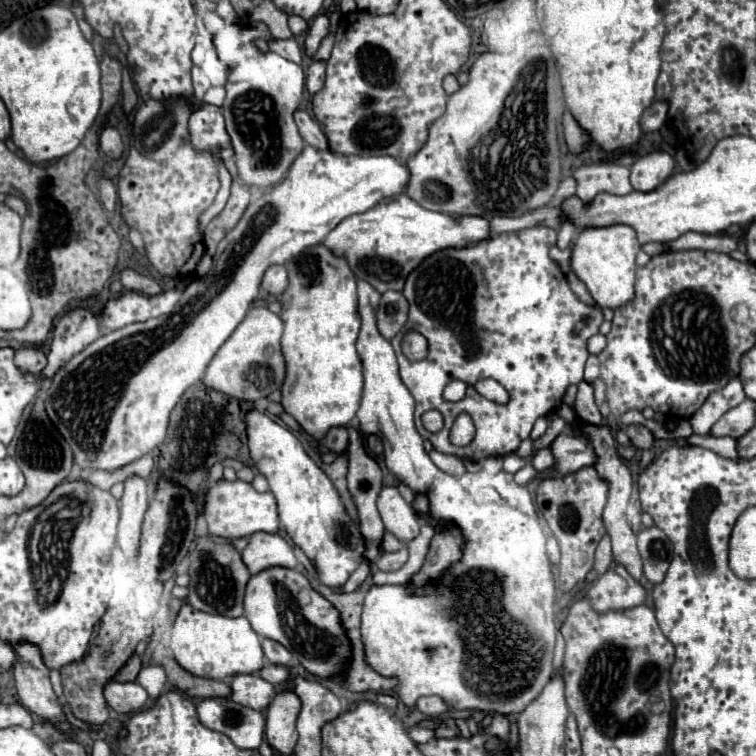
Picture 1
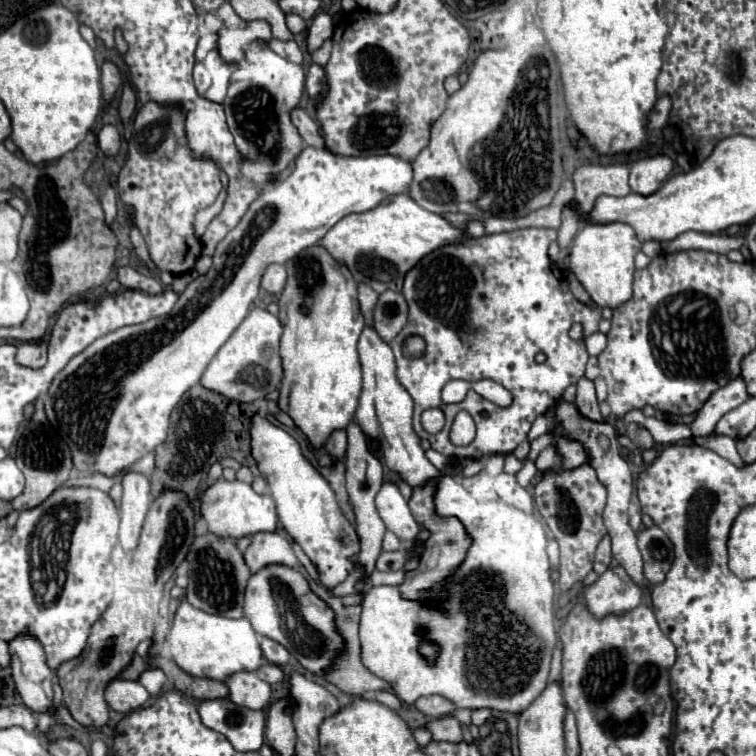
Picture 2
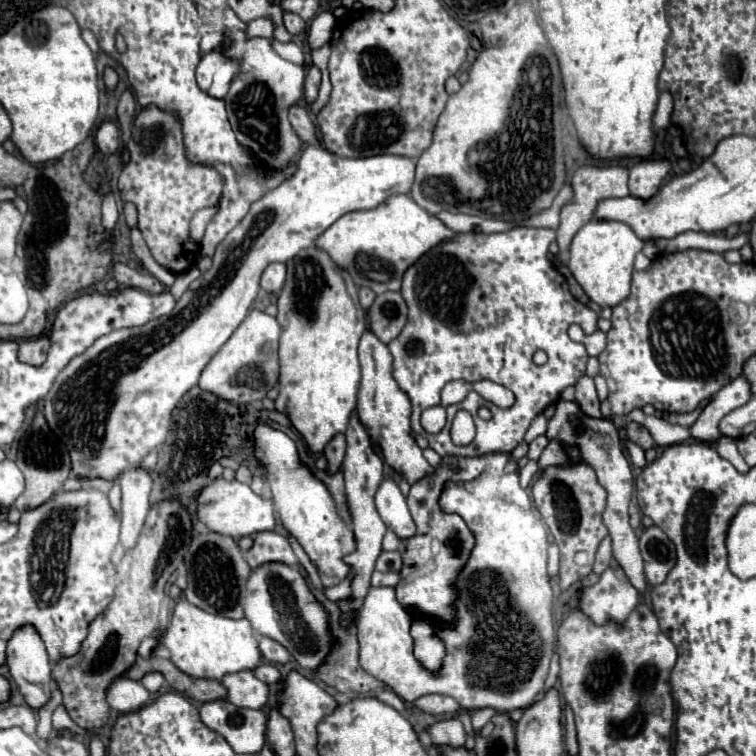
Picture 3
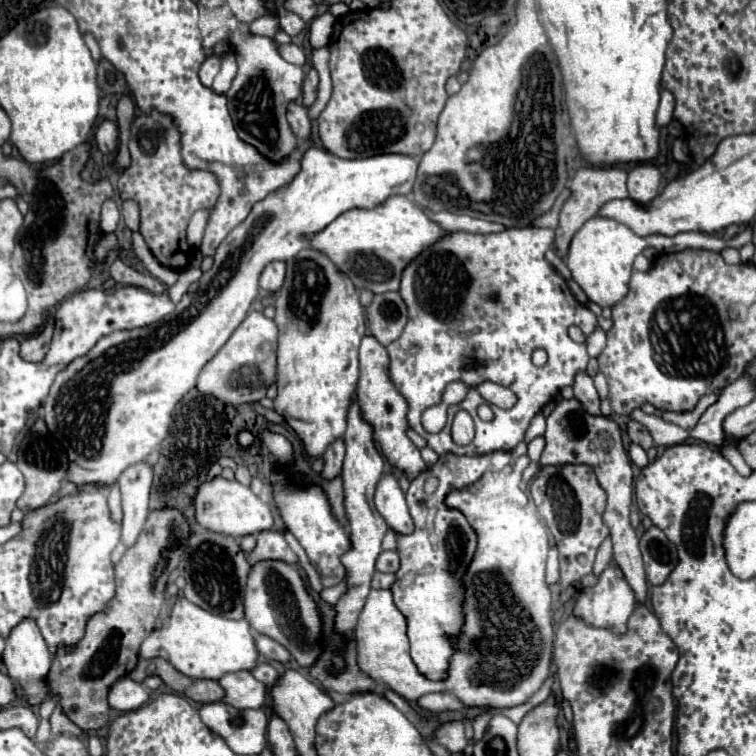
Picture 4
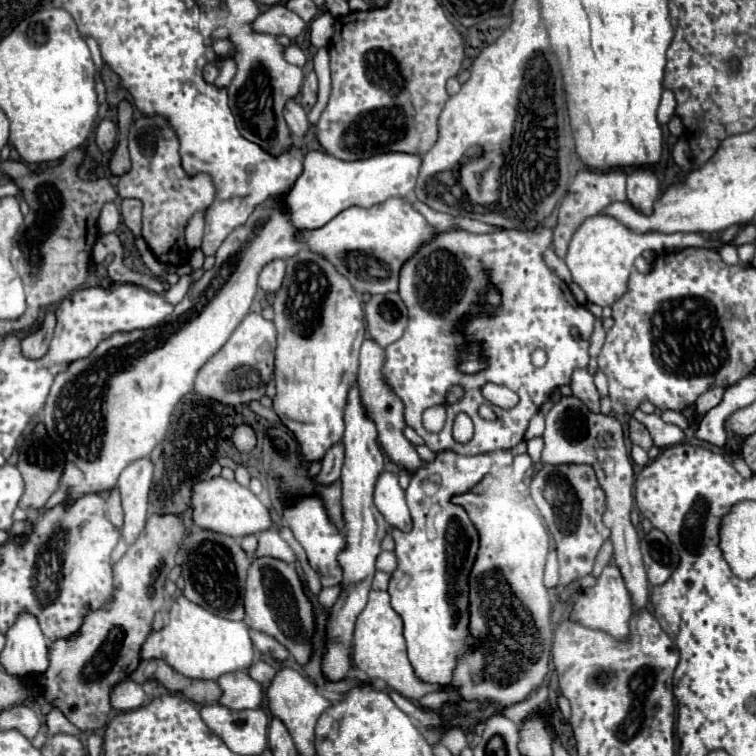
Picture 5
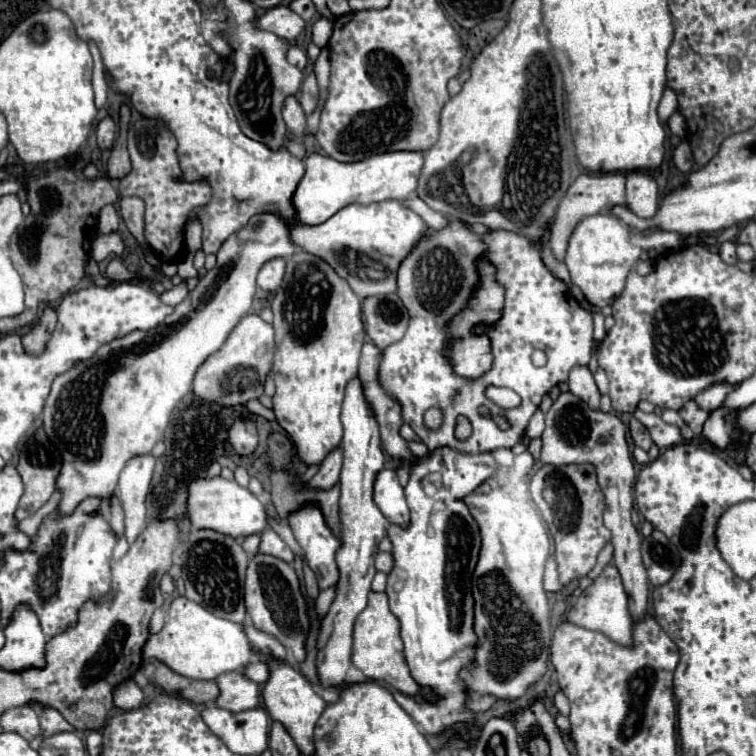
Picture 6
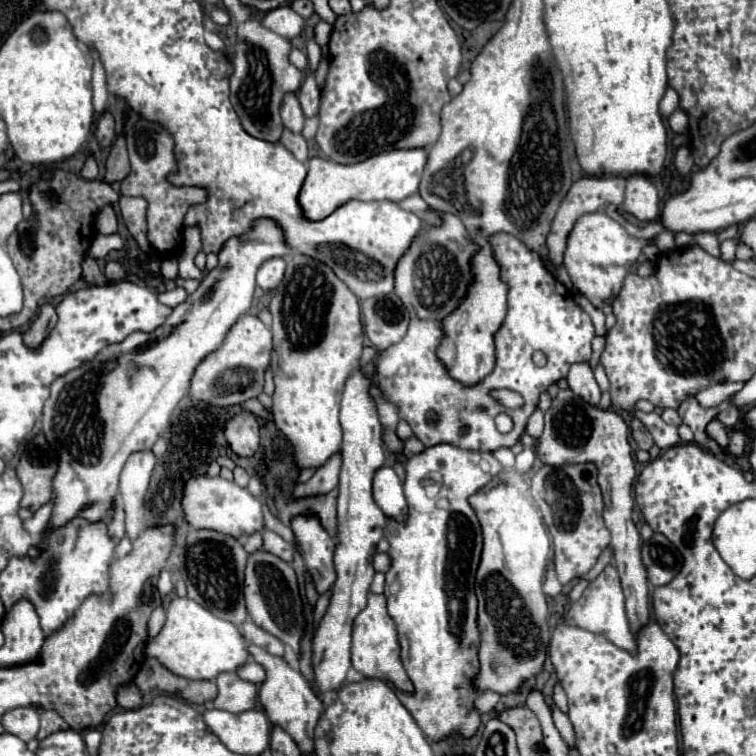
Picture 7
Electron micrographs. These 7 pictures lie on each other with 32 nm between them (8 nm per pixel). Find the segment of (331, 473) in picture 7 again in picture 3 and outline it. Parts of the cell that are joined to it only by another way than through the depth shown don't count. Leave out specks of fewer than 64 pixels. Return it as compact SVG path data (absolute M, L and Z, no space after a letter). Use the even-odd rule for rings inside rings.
M336 434L324 448L324 454L328 458L328 472L336 472L342 466L344 454L346 454L346 438L344 434Z

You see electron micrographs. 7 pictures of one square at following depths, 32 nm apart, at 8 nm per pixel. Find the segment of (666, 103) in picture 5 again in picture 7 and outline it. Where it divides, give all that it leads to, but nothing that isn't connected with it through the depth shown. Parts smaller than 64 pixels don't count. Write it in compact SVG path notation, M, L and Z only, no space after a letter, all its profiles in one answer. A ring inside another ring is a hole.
M668 88L662 102L660 102L660 116L668 118L676 108L678 108L678 94L674 88Z

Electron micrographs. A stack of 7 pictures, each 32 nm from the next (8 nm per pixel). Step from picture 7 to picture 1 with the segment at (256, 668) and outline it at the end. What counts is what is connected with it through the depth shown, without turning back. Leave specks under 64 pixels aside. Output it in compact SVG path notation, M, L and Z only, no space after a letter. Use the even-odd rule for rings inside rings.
M266 664L260 672L258 672L260 678L272 682L272 684L284 684L290 676L290 670L286 666L274 666L274 664Z

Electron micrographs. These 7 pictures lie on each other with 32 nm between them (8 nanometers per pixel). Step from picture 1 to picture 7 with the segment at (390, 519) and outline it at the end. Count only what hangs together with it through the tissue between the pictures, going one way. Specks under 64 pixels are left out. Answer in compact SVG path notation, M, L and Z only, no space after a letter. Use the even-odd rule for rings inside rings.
M380 468L374 474L374 500L386 518L404 522L408 516L406 498L402 492L402 482L392 468Z

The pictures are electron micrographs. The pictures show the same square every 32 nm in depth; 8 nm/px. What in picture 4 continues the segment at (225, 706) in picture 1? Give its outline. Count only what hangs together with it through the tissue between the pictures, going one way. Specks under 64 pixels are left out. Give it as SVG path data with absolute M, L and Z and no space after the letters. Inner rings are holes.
M224 702L204 704L200 718L212 732L224 736L236 754L260 754L266 746L268 716L265 710L238 710Z

